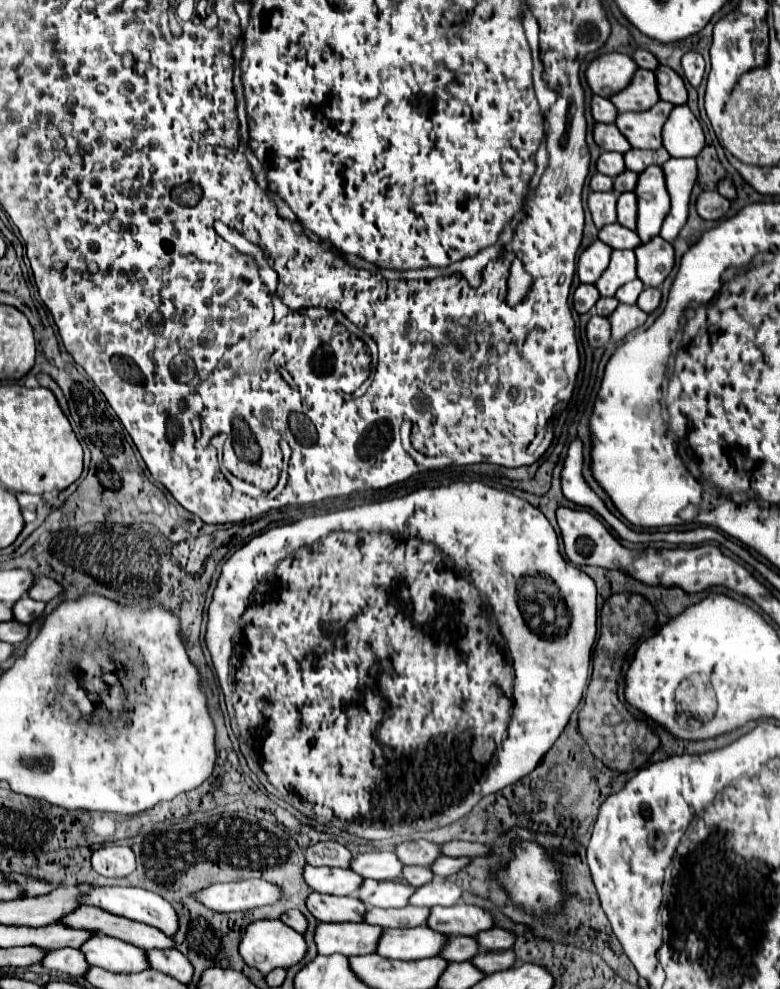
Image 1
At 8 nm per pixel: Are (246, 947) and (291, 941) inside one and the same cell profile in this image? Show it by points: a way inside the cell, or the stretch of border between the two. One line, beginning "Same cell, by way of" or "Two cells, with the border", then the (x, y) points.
Same cell, by way of (268, 940)

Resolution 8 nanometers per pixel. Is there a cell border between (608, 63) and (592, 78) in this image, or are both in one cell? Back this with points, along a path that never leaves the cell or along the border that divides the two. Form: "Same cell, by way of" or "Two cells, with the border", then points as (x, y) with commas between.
Same cell, by way of (600, 72)

